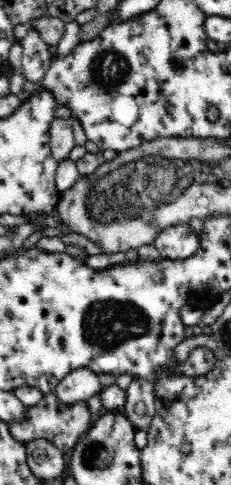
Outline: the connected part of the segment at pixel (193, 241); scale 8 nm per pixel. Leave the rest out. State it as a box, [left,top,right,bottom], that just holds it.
[154,224,200,259]

